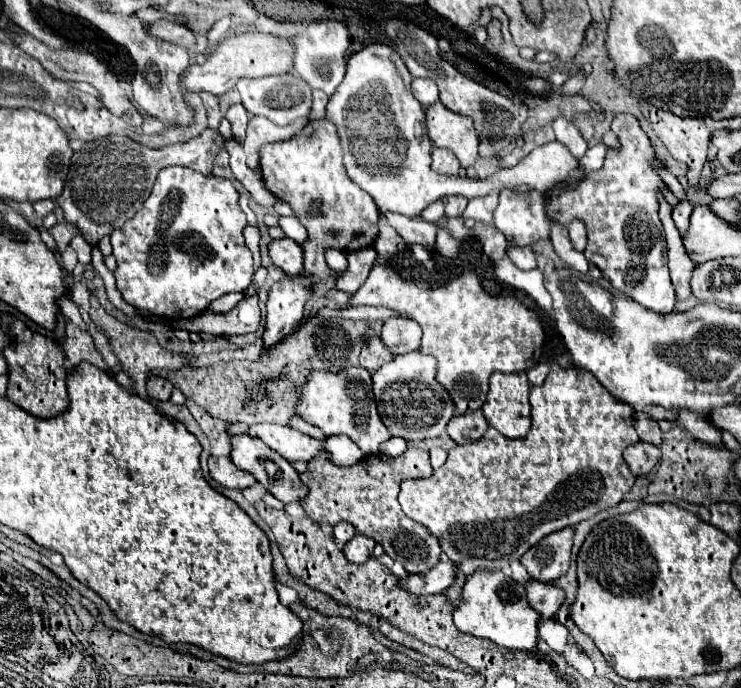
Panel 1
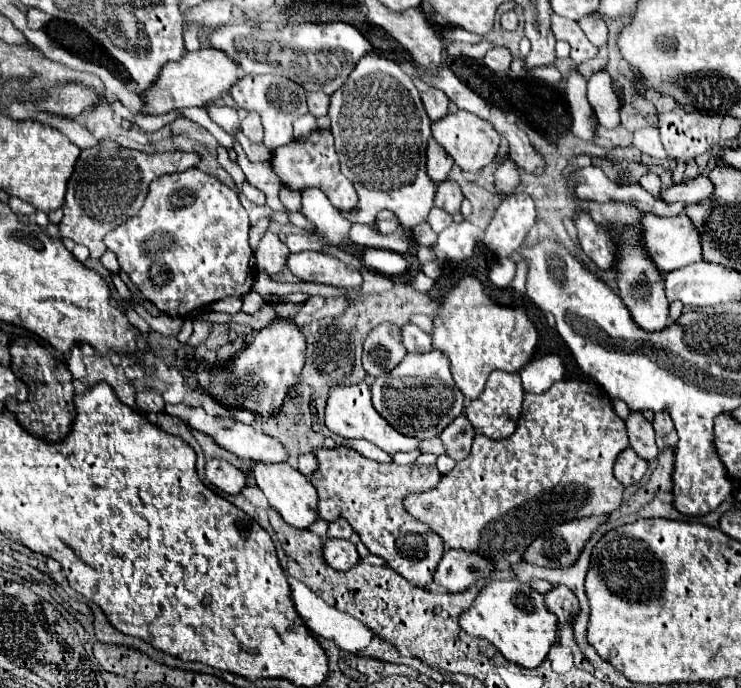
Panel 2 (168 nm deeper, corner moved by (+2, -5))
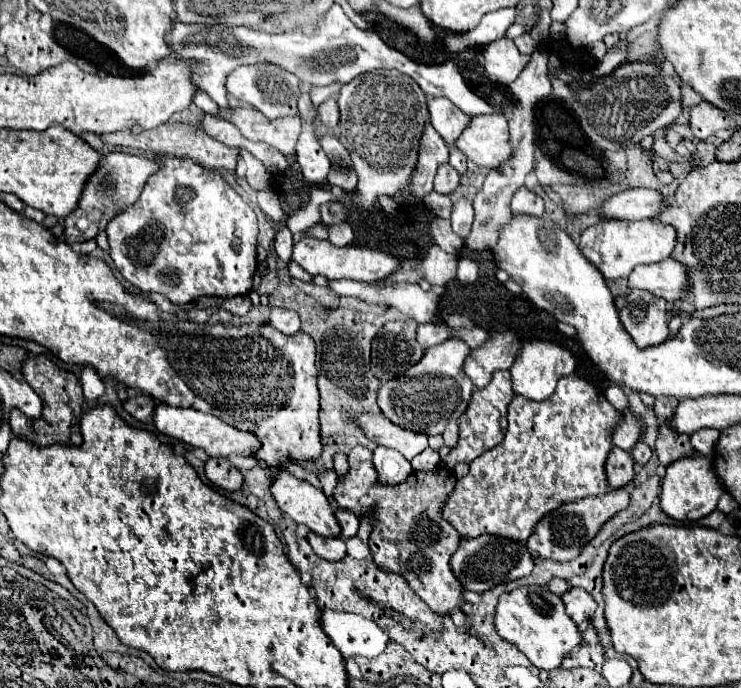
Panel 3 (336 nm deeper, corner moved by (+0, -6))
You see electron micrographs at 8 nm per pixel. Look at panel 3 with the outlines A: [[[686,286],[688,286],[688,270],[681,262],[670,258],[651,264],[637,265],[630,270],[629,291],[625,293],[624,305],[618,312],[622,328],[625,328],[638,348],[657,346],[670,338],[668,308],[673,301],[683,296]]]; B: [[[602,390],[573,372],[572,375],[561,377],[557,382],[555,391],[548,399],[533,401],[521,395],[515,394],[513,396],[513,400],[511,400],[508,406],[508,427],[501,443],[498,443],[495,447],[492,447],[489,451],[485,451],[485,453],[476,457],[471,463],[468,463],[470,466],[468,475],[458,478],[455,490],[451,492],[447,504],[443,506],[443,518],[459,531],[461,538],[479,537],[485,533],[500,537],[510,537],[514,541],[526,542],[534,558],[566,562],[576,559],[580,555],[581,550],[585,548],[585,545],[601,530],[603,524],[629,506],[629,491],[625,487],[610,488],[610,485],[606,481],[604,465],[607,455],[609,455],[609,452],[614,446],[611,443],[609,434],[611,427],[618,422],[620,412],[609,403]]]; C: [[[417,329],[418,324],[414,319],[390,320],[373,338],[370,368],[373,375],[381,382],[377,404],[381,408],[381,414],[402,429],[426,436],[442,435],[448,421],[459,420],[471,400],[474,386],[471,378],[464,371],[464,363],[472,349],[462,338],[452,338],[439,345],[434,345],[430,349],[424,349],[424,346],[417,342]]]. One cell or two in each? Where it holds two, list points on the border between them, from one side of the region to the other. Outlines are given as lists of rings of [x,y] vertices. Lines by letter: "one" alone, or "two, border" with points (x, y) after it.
A: two, border (629, 291), (637, 288), (645, 290), (657, 297), (661, 297), (669, 304)
B: two, border (610, 488), (601, 494), (581, 497), (558, 505), (532, 528), (526, 542)
C: two, border (426, 349), (423, 356), (401, 375), (381, 383)

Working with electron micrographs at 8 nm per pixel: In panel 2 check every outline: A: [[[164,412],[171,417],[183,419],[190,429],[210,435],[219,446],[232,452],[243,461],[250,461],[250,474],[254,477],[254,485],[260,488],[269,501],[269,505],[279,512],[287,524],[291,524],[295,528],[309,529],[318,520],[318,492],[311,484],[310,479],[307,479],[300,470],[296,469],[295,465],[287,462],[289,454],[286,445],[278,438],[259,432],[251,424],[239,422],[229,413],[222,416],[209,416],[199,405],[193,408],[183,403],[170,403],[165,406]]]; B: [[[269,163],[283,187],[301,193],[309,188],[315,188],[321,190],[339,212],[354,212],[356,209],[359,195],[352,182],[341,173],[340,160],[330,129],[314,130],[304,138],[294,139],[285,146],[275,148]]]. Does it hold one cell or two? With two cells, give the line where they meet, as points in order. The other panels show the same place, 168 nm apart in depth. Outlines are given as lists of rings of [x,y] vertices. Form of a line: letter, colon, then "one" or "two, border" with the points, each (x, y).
A: two, border (286, 461), (264, 462), (255, 460), (251, 463)
B: one

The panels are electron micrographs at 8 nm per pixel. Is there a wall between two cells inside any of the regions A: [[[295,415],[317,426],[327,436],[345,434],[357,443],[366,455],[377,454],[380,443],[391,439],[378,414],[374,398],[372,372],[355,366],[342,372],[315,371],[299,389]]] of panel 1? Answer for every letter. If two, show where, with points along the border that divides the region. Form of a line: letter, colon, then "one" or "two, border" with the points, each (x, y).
A: one

